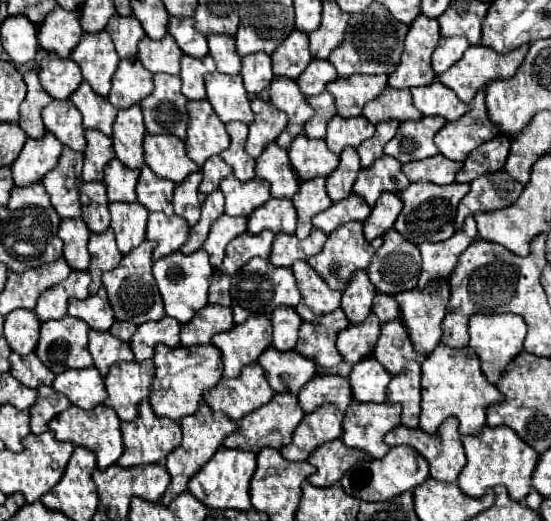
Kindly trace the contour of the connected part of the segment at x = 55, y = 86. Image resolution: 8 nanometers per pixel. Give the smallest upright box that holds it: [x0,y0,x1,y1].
[39,59,83,99]

